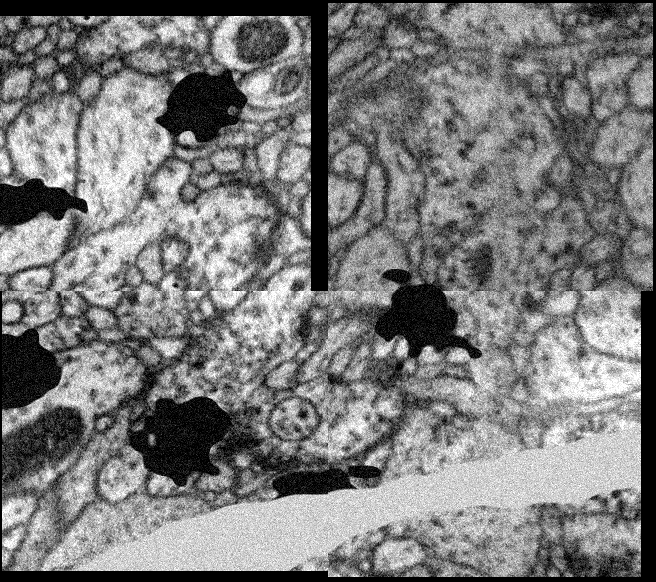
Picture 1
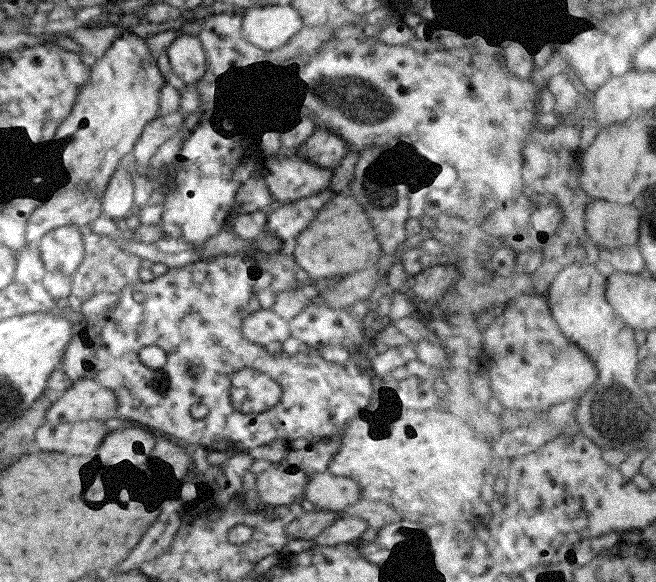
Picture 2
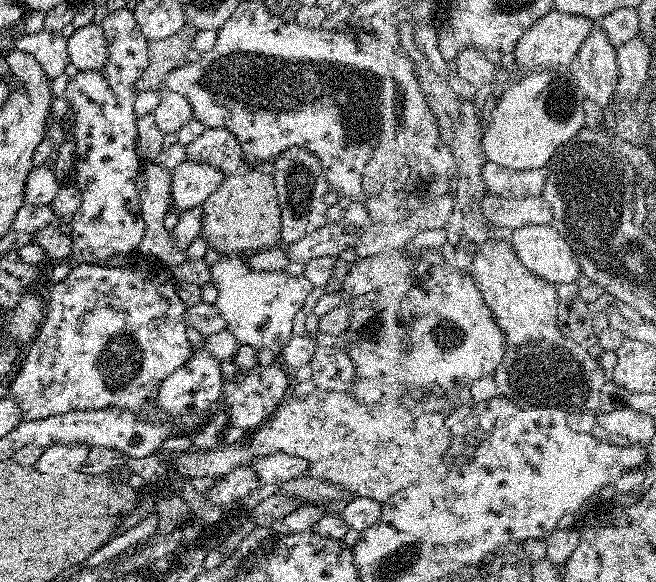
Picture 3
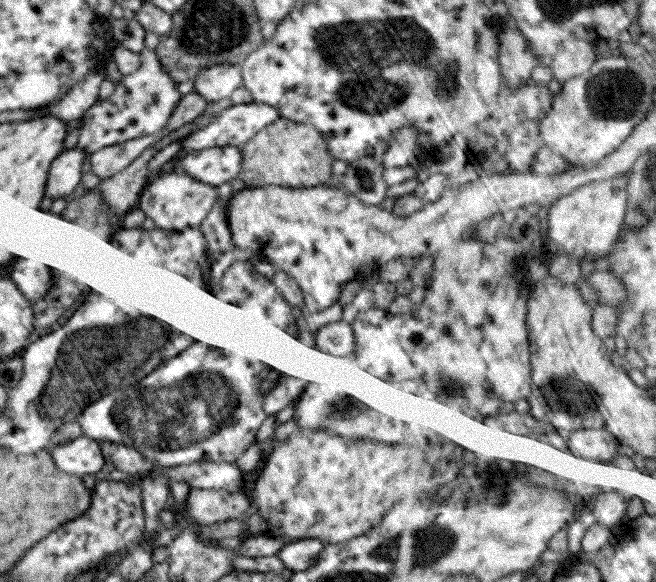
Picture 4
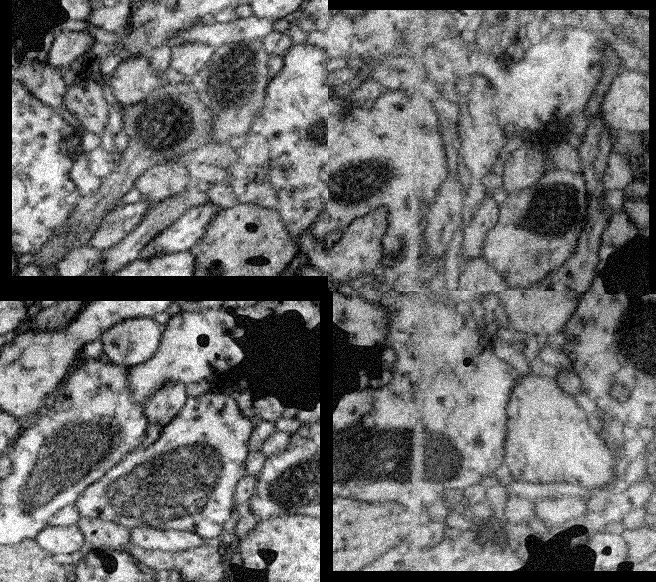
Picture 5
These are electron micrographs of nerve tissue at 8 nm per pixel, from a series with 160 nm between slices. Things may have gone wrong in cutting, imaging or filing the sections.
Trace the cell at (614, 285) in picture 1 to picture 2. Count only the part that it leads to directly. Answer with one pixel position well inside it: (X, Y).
(616, 412)

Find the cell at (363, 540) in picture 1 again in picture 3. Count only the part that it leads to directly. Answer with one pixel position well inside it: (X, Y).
(238, 482)

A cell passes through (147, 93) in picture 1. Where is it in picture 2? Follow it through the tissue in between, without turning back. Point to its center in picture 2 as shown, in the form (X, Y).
(121, 94)

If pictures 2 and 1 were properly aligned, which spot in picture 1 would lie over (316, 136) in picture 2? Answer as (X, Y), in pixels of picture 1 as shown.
(332, 169)

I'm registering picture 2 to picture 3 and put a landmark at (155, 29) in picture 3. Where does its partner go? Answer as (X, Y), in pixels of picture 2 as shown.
(255, 37)

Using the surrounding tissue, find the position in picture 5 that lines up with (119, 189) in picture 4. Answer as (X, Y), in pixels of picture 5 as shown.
(74, 319)

